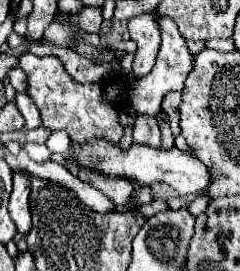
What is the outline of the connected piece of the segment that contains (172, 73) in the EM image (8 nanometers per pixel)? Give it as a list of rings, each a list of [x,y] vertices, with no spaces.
[[[160,16],[160,36],[162,36],[162,46],[160,46],[154,70],[146,78],[134,80],[132,86],[130,86],[130,92],[128,92],[128,106],[136,114],[156,116],[160,112],[160,104],[162,104],[164,94],[170,92],[170,90],[182,90],[186,76],[192,70],[192,54],[188,52],[186,42],[180,36],[176,24],[170,18],[166,18],[166,16]]]

